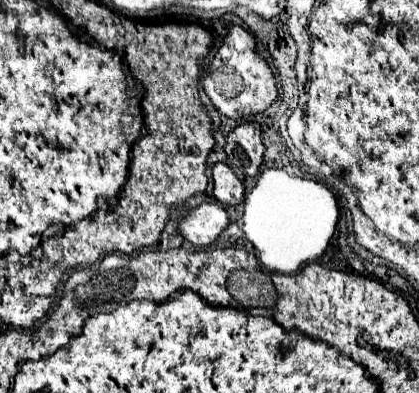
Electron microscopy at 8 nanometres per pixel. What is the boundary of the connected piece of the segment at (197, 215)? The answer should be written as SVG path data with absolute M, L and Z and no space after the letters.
M202 203L182 219L180 233L192 245L208 247L220 237L220 233L228 227L228 223L230 215L222 205Z

